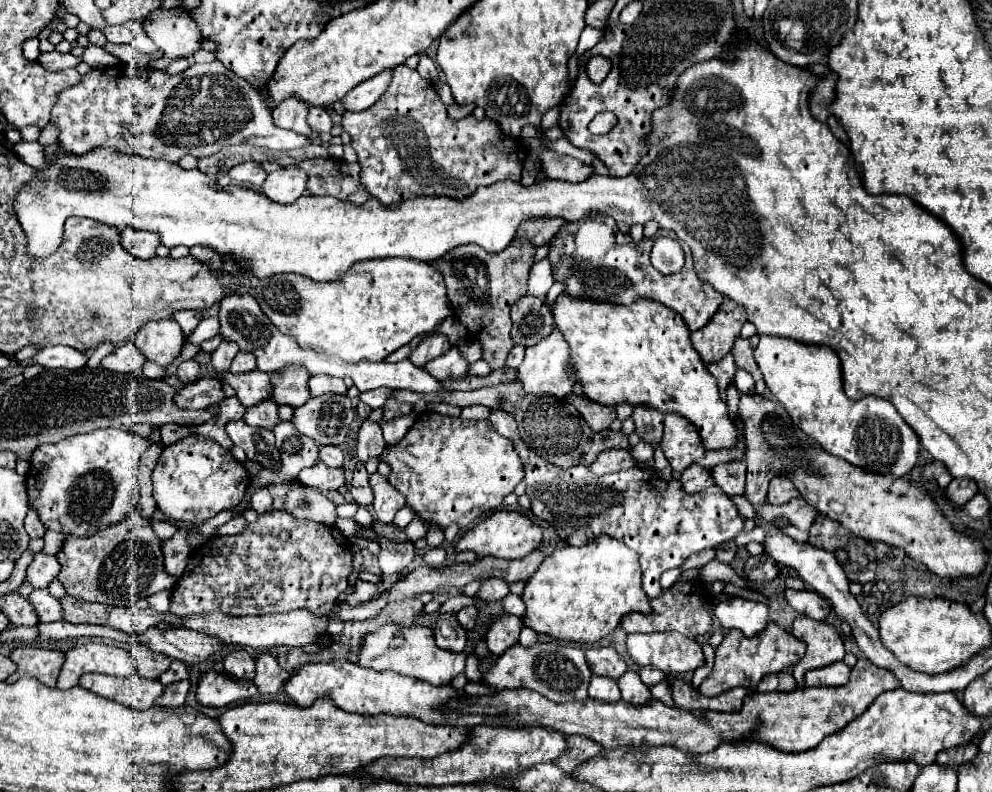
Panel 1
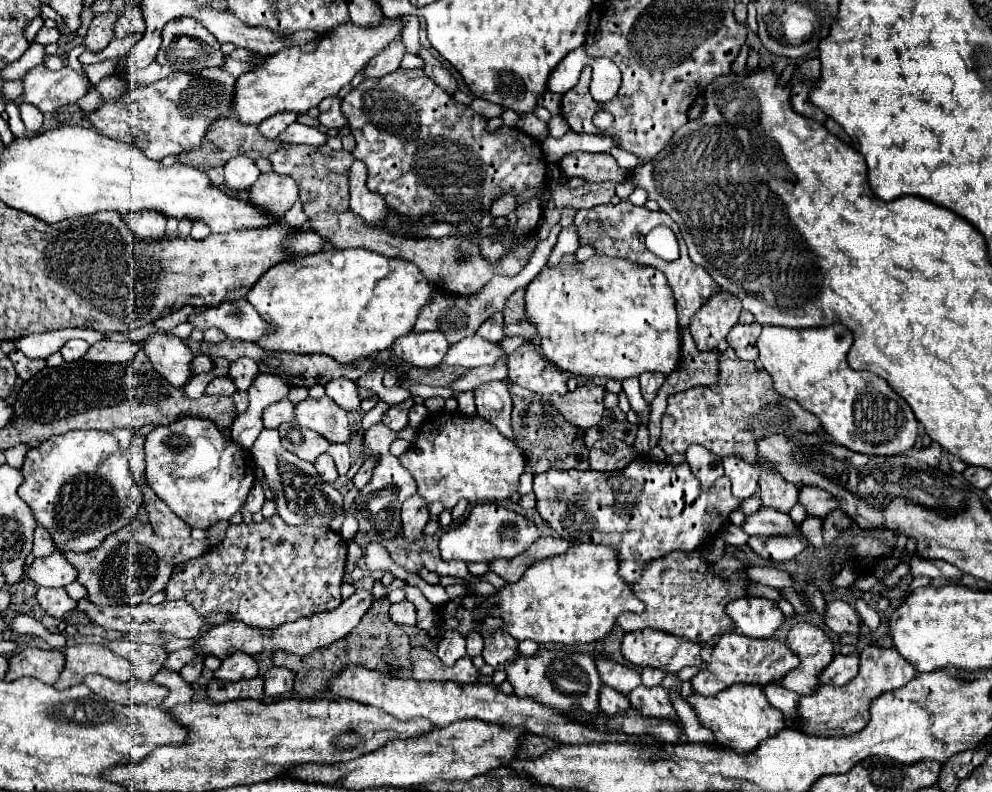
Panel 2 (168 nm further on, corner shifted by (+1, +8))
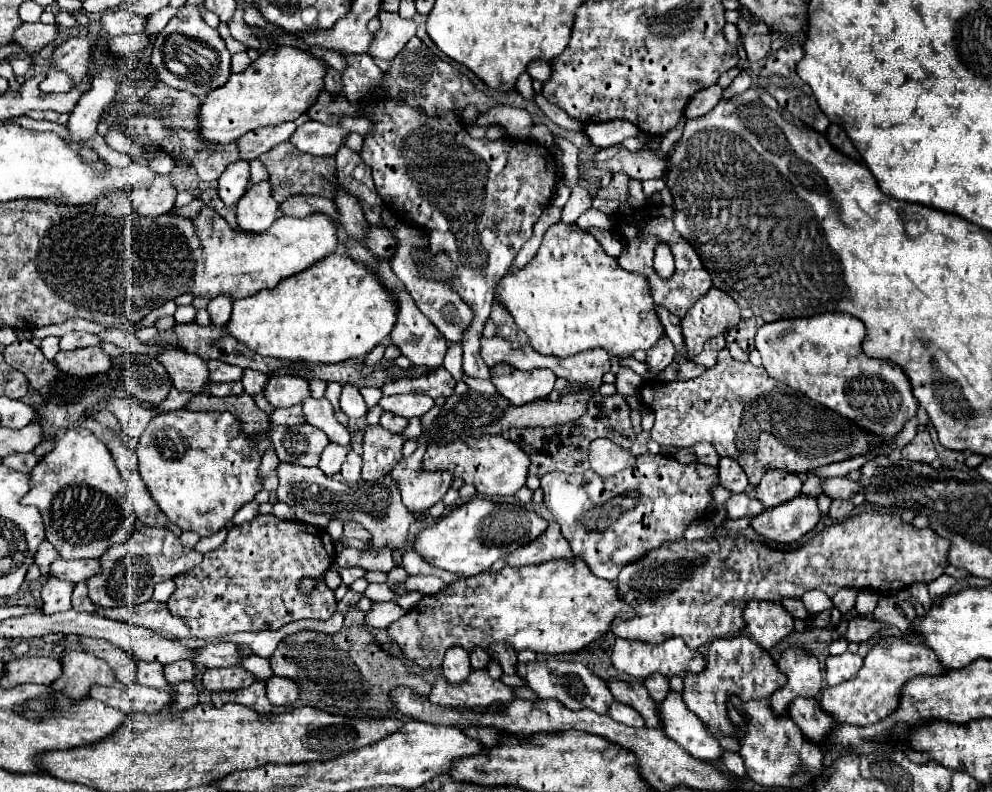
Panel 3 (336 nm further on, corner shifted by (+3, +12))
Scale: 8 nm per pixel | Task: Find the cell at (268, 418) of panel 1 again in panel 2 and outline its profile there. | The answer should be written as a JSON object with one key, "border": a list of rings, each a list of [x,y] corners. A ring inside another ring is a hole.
{"border":[[[288,399],[274,403],[274,405],[266,407],[266,411],[262,413],[262,421],[264,421],[266,429],[278,429],[280,423],[294,421],[294,405]]]}

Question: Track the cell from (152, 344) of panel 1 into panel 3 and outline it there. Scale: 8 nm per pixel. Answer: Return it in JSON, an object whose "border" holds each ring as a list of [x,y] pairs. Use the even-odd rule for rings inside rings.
{"border":[[[170,349],[158,355],[158,361],[164,363],[174,387],[178,391],[190,391],[194,395],[202,393],[208,385],[206,361],[198,355],[188,355],[182,349]]]}

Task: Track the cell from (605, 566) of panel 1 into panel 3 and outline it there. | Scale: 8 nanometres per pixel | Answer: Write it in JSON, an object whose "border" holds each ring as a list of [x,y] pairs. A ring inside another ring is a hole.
{"border":[[[554,559],[550,563],[540,563],[538,567],[504,567],[498,573],[478,573],[474,577],[456,581],[454,587],[448,587],[440,593],[424,595],[414,609],[388,627],[388,637],[398,643],[402,653],[412,663],[430,669],[442,665],[444,653],[450,647],[462,647],[466,651],[480,647],[488,651],[494,643],[504,643],[504,647],[514,651],[530,649],[534,653],[550,655],[576,653],[594,639],[602,637],[616,617],[632,619],[634,609],[618,599],[616,587],[610,581],[592,575],[582,559]]]}

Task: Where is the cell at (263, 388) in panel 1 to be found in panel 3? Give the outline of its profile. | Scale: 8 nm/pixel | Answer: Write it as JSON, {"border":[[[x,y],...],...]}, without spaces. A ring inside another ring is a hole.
{"border":[[[274,375],[270,377],[264,395],[274,407],[292,407],[292,405],[300,405],[302,399],[310,397],[310,385],[306,379],[300,377]]]}

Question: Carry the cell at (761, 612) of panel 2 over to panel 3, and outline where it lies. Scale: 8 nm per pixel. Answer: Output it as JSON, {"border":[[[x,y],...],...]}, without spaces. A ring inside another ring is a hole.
{"border":[[[750,601],[744,609],[746,631],[762,649],[772,649],[794,631],[794,617],[774,601]]]}

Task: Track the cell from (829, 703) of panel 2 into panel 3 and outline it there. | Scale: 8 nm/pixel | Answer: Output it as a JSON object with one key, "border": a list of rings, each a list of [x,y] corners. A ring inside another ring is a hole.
{"border":[[[884,637],[868,651],[864,665],[858,675],[854,675],[854,679],[828,687],[822,693],[820,707],[840,723],[862,727],[872,725],[890,717],[898,709],[900,691],[908,679],[914,679],[918,675],[942,675],[942,671],[946,671],[946,667],[938,663],[934,651],[930,651],[930,647],[924,643],[912,643],[904,637]]]}

